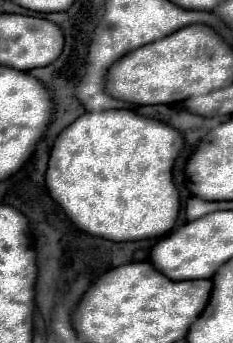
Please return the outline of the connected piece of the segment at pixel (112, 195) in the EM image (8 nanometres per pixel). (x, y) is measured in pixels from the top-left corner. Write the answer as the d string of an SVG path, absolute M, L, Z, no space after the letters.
M134 110L86 112L74 120L54 142L46 184L50 196L64 208L80 230L112 242L134 242L166 236L180 212L180 192L174 184L174 162L184 148L184 138L172 126L140 116Z

